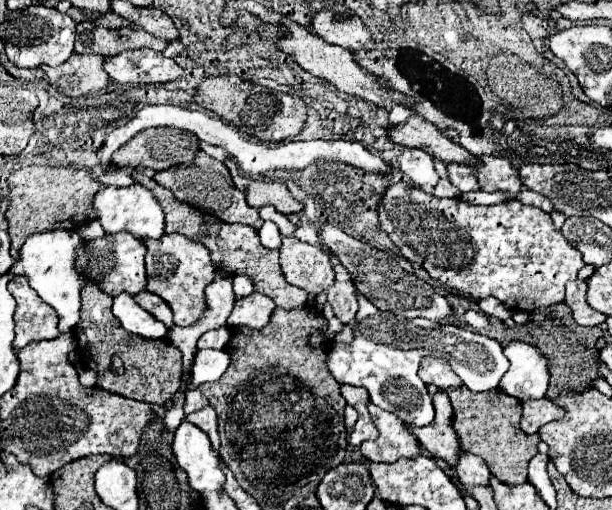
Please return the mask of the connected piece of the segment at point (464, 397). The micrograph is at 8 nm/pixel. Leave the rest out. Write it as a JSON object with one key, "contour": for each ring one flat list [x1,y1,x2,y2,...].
{"contour":[[465,386,447,392,455,414,453,428,461,436,461,448,483,458,493,476,505,484,523,484,527,482,527,466,537,454,537,444,541,442,539,432,525,434,519,426,521,422,521,402,503,390,495,388,489,392,471,392]]}

